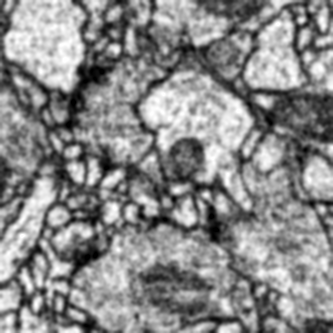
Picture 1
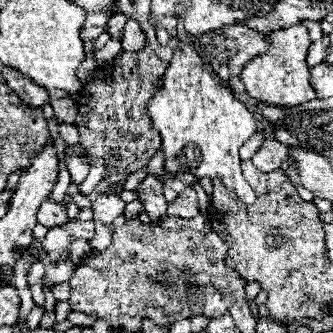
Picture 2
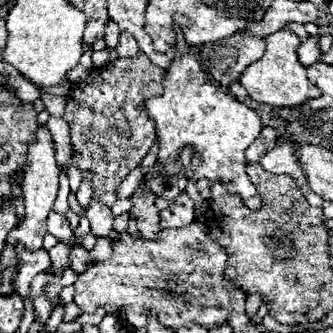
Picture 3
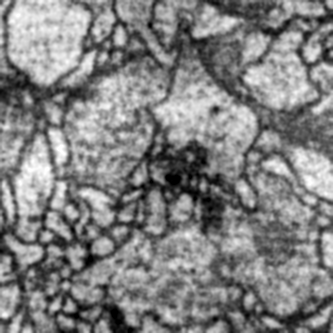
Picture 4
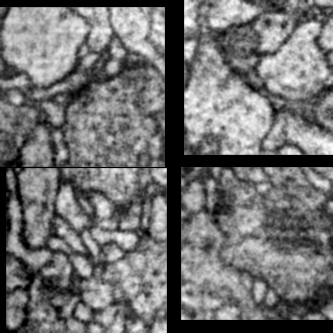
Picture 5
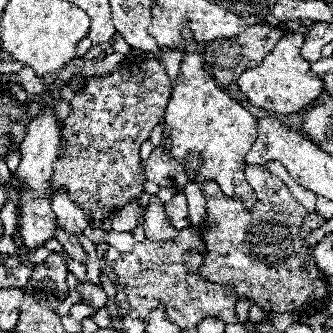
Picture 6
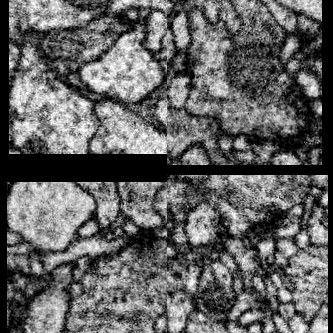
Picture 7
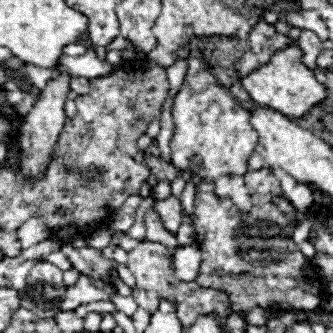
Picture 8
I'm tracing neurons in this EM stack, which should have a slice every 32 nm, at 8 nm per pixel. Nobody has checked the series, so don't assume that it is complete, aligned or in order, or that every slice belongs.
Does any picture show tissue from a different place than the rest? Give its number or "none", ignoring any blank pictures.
none

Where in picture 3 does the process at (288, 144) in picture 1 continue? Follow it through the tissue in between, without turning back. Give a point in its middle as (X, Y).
(283, 160)

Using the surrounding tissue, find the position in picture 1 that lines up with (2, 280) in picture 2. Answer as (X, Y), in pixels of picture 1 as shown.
(5, 273)

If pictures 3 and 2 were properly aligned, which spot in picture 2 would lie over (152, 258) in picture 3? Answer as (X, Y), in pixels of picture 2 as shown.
(155, 251)

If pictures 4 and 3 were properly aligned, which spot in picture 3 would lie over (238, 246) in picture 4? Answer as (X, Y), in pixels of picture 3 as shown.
(240, 248)

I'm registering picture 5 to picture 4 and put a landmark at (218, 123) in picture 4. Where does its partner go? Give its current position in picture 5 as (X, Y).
(233, 114)

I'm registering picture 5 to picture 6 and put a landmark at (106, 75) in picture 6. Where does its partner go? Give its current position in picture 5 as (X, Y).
(104, 81)

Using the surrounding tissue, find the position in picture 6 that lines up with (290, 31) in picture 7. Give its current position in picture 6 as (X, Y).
(308, 210)

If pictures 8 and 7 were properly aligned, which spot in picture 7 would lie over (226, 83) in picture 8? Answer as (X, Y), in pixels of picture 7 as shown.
(64, 73)

